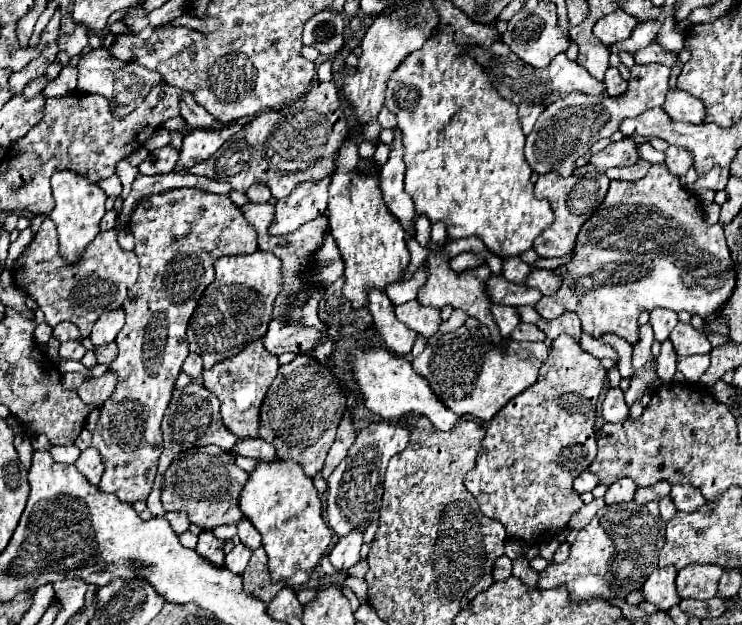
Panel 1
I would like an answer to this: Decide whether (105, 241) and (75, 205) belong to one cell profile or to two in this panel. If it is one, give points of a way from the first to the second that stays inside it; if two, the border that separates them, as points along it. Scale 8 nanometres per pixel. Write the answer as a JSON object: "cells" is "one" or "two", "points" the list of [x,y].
{"cells":"two","points":[[49,217],[56,225],[58,233],[58,254],[70,266],[75,266],[76,262],[79,262],[84,250],[91,245],[92,240],[101,231]]}

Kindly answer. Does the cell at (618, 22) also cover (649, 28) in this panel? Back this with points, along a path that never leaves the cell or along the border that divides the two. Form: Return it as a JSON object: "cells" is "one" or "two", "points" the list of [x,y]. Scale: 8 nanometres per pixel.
{"cells":"two","points":[[609,47],[612,44],[615,44],[616,42],[624,41],[626,38],[629,38],[632,35],[634,28],[639,23]]}

